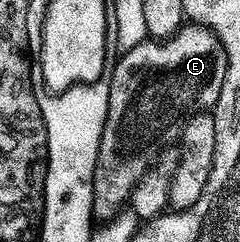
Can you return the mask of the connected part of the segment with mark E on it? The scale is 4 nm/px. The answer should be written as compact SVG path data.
M196 24L182 25L166 40L143 41L118 57L93 173L93 217L98 223L110 222L121 213L141 177L153 169L163 152L180 143L185 125L196 114L212 111L224 75L221 42Z

